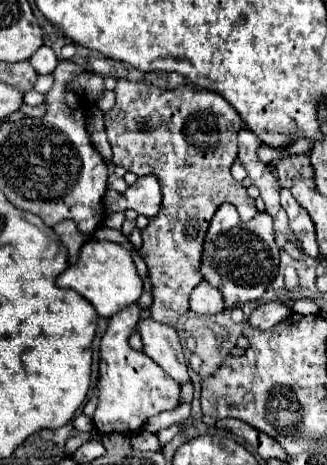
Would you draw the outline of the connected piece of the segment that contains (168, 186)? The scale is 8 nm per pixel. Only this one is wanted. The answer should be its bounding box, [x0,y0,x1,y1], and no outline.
[105,80,257,326]

